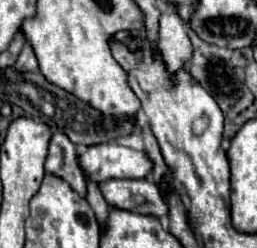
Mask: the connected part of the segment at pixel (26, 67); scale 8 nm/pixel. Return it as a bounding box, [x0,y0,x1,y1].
[16,42,38,72]

